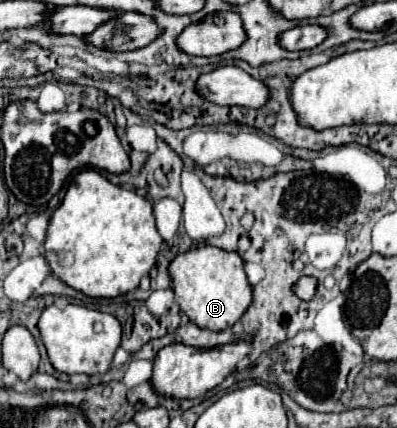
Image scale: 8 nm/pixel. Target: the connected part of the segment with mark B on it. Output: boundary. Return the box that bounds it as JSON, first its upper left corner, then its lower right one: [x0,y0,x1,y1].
[170,245,252,331]

